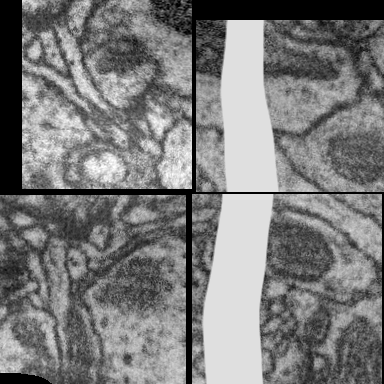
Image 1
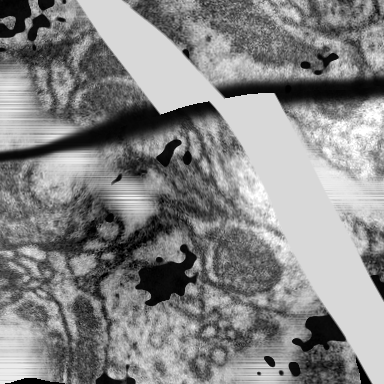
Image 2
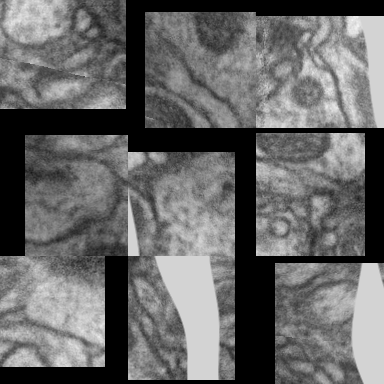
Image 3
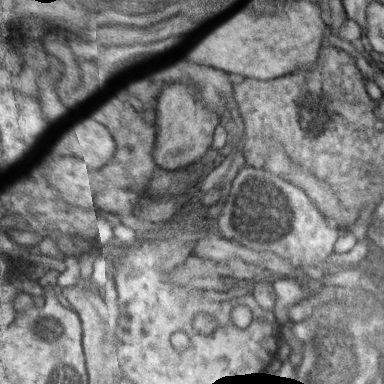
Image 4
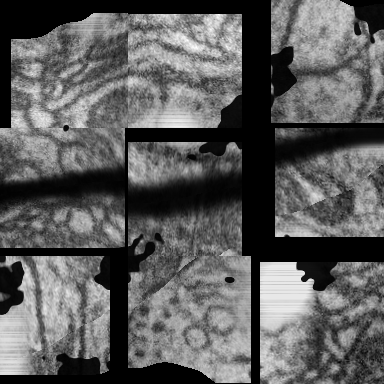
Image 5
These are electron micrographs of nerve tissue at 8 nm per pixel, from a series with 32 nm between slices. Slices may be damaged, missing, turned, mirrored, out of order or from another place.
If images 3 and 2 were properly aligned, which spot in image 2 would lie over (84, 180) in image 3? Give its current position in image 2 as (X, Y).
(337, 65)

